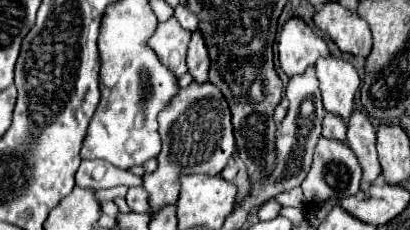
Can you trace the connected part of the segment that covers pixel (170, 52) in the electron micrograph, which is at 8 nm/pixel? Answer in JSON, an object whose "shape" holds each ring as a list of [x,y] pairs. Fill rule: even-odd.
{"shape":[[[171,17],[165,23],[159,23],[157,31],[153,37],[147,41],[147,47],[155,51],[159,61],[173,71],[173,75],[179,79],[181,75],[187,73],[187,63],[185,63],[185,51],[189,43],[191,33],[185,31],[175,17]]]}

